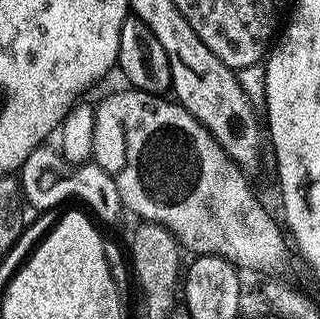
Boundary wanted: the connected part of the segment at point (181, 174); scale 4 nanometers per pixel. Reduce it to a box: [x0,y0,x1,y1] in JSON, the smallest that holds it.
[92,89,289,277]

